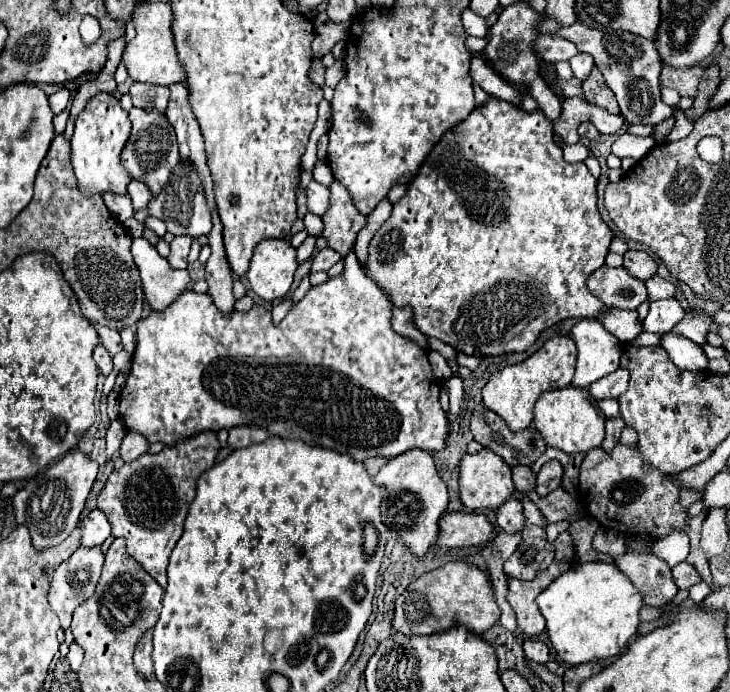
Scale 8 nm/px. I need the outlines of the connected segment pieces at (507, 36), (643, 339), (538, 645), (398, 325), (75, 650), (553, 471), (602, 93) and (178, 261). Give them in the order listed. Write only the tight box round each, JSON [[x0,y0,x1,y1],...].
[[483,1,561,121],[631,331,661,347],[523,641,549,665],[391,307,429,351],[67,643,83,671],[537,461,563,497],[581,65,619,115],[167,235,191,269]]

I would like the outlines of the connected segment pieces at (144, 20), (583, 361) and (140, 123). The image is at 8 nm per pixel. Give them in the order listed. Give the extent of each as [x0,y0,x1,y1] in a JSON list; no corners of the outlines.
[[123,3,185,85],[571,321,621,389],[121,107,179,197]]

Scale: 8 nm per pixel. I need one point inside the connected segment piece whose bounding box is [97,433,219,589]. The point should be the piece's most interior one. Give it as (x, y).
(146, 501)

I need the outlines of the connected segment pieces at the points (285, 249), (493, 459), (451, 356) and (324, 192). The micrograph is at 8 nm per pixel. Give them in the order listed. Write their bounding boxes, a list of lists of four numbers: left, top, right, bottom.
[[247,239,297,301],[459,449,515,511],[429,339,457,363],[307,181,329,217]]

